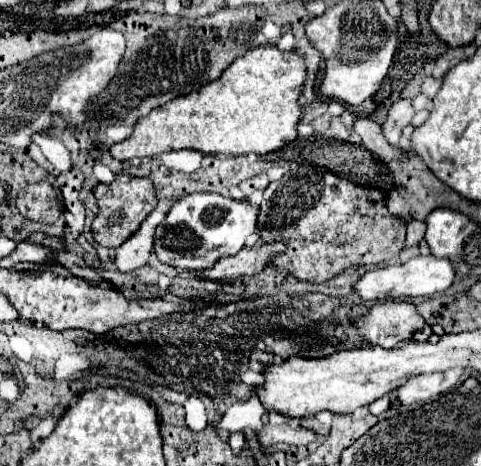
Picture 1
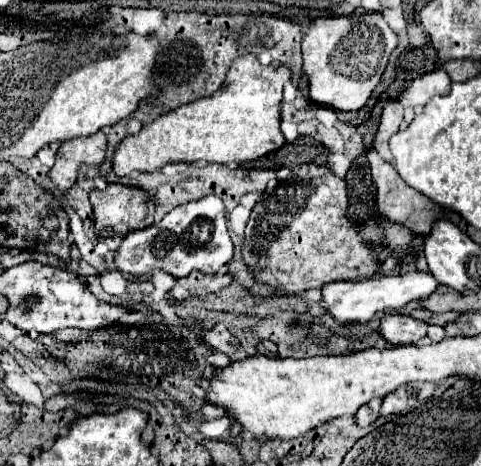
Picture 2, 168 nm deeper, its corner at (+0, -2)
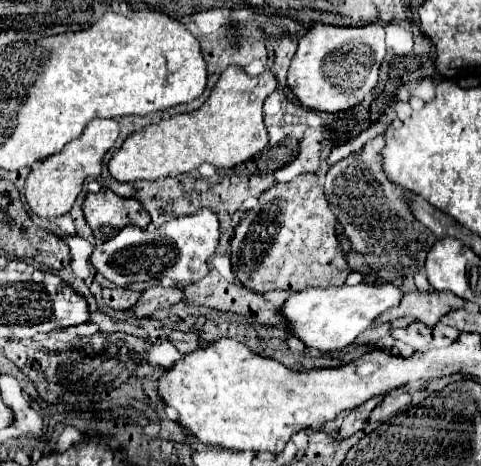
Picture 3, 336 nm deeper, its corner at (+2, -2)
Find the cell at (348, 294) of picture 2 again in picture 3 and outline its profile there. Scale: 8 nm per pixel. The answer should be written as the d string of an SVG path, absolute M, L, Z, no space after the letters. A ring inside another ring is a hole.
M372 283L372 285L356 285L356 287L308 287L304 291L292 293L282 307L282 315L288 319L288 327L294 335L322 351L342 349L372 325L376 317L380 317L386 309L400 303L402 289L392 283Z

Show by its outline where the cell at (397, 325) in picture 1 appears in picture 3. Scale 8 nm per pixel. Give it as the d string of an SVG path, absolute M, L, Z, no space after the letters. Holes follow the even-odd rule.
M414 321L404 329L392 329L390 333L394 339L398 339L410 347L418 347L418 349L424 349L432 343L432 327L428 327L420 321Z

